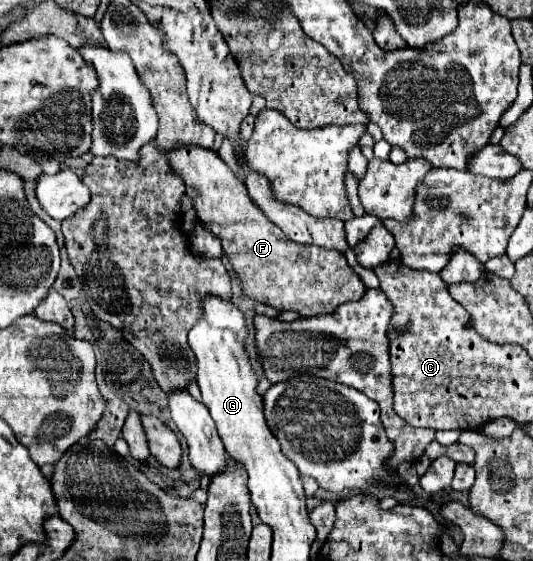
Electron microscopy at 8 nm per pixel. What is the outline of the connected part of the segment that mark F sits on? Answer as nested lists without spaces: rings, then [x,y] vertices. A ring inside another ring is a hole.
[[[180,147],[166,155],[170,165],[184,177],[186,195],[194,201],[198,219],[222,241],[224,255],[230,259],[246,297],[272,305],[278,311],[296,311],[302,317],[332,313],[342,303],[362,299],[366,287],[348,267],[346,257],[338,251],[308,247],[286,239],[280,227],[252,203],[244,181],[214,151]]]

